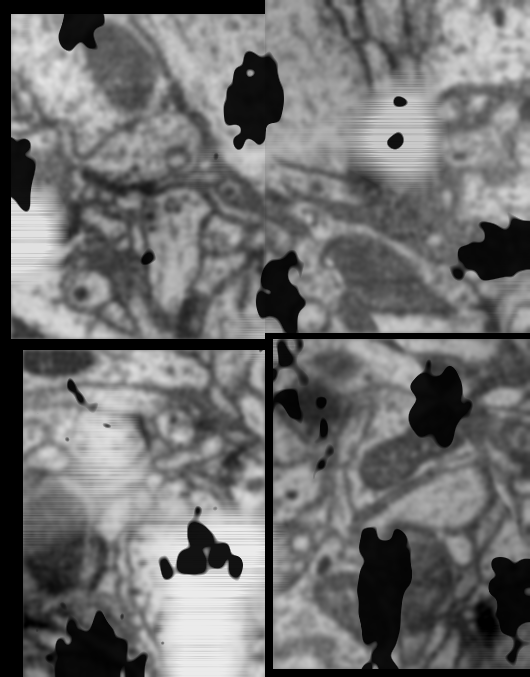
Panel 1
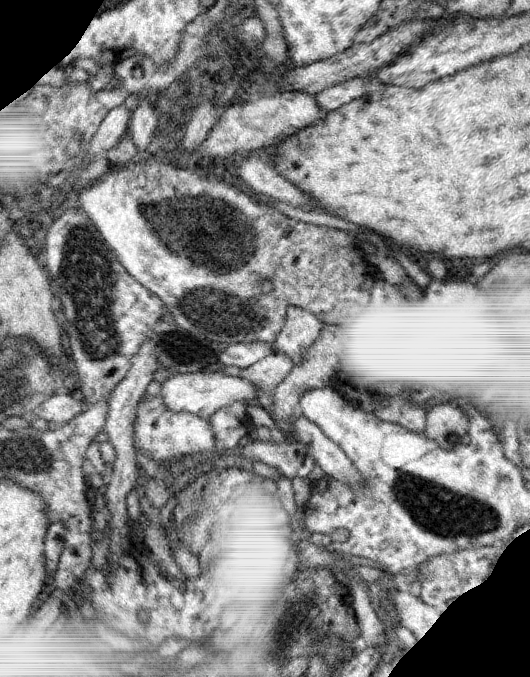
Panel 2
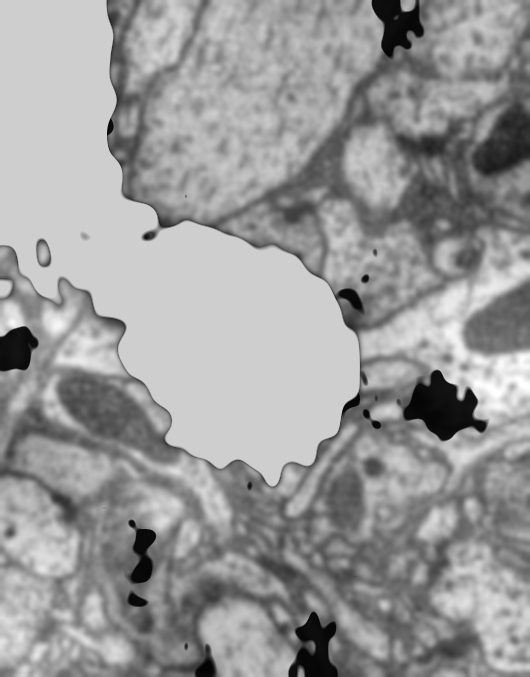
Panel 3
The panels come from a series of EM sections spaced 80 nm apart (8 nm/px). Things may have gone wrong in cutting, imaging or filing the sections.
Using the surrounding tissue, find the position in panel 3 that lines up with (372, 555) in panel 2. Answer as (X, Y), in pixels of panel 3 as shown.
(517, 406)

